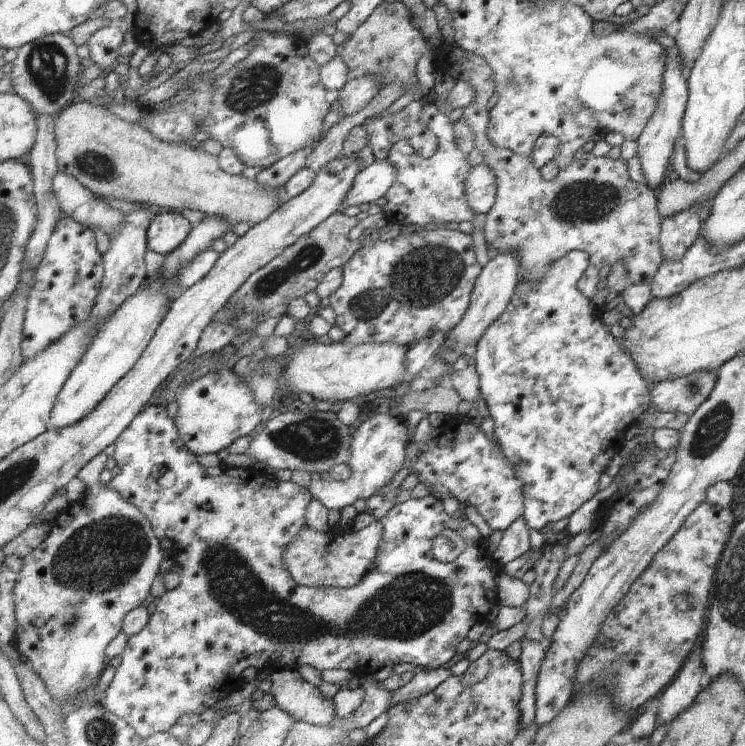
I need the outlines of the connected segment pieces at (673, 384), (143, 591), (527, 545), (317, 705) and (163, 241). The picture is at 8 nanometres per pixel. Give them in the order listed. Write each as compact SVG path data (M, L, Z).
M700 371L655 383L649 390L649 406L658 412L681 413L686 418L709 397L715 382L715 372Z
M106 451L97 456L94 460L91 460L91 463L87 464L86 468L83 468L79 472L77 479L85 485L83 498L77 502L69 503L66 510L57 514L51 524L52 530L47 540L25 558L21 579L18 581L17 586L15 586L14 591L17 623L19 624L17 640L15 641L16 648L30 664L32 670L47 684L47 688L56 698L56 701L61 704L68 698L74 697L78 691L87 688L91 684L91 680L94 680L103 673L107 667L106 662L108 657L105 654L107 646L123 631L127 614L140 608L141 604L149 598L151 586L153 586L157 574L161 572L161 562L165 559L165 551L162 549L160 539L155 535L152 523L147 519L147 516L144 516L139 508L130 504L129 500L123 499L123 496L118 491L108 488L107 484L101 482L101 472L107 468L107 456L109 453L109 451Z
M519 518L505 533L498 548L491 555L501 567L528 554L531 548L530 525L525 518Z
M297 669L275 670L269 679L278 707L294 720L327 725L338 718L334 697L330 698L319 686L303 680Z
M156 210L148 229L149 249L163 256L175 252L188 240L193 225L179 211Z

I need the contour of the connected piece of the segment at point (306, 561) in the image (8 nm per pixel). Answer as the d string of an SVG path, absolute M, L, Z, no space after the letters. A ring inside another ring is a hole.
M374 521L358 532L350 531L349 527L335 527L321 533L307 527L287 548L284 562L296 583L303 587L352 588L375 566L383 536L384 527L380 521Z

